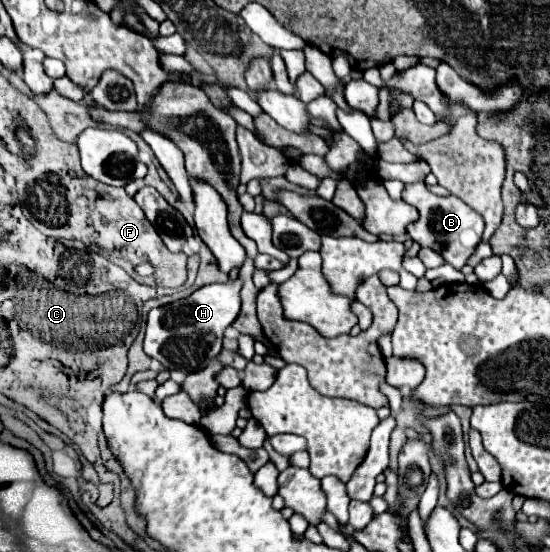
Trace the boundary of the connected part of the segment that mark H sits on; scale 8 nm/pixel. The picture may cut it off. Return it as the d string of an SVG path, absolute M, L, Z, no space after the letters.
M240 279L232 283L212 283L194 291L190 297L148 313L144 337L146 355L158 359L166 369L200 371L222 351L224 331L240 313Z

